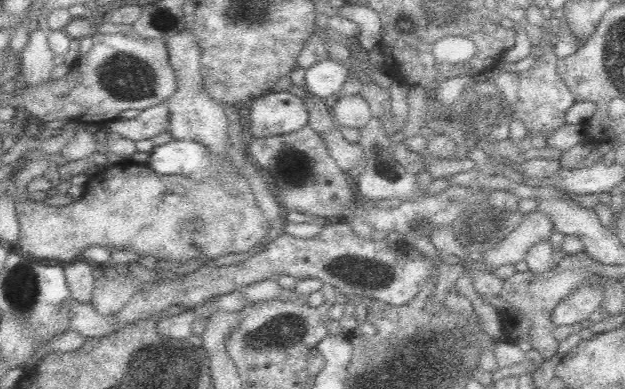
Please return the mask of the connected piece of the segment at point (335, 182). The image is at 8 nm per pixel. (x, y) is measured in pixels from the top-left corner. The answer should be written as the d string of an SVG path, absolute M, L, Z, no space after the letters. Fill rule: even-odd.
M308 124L289 134L254 138L246 154L259 164L271 190L284 212L297 211L323 220L348 218L354 203L354 190L329 154L323 137Z

